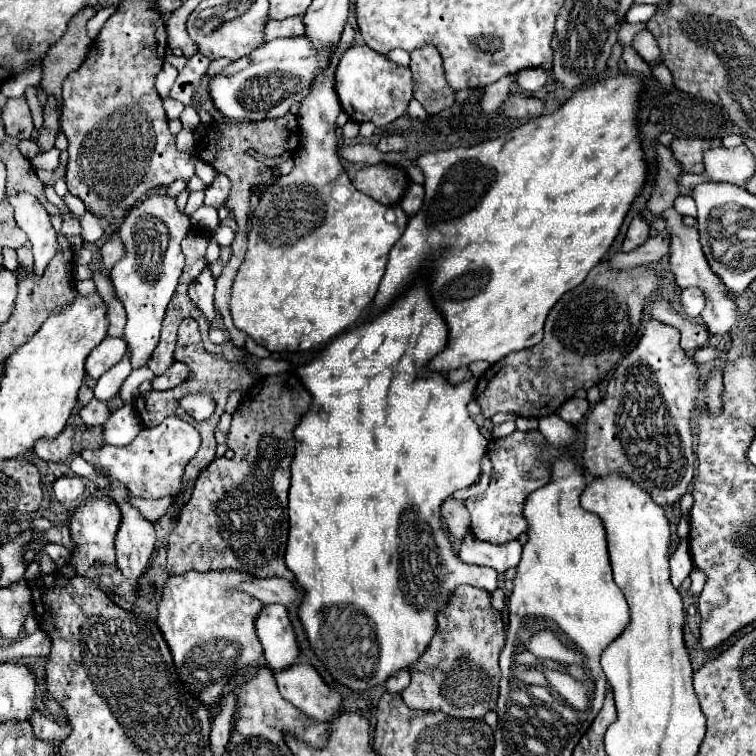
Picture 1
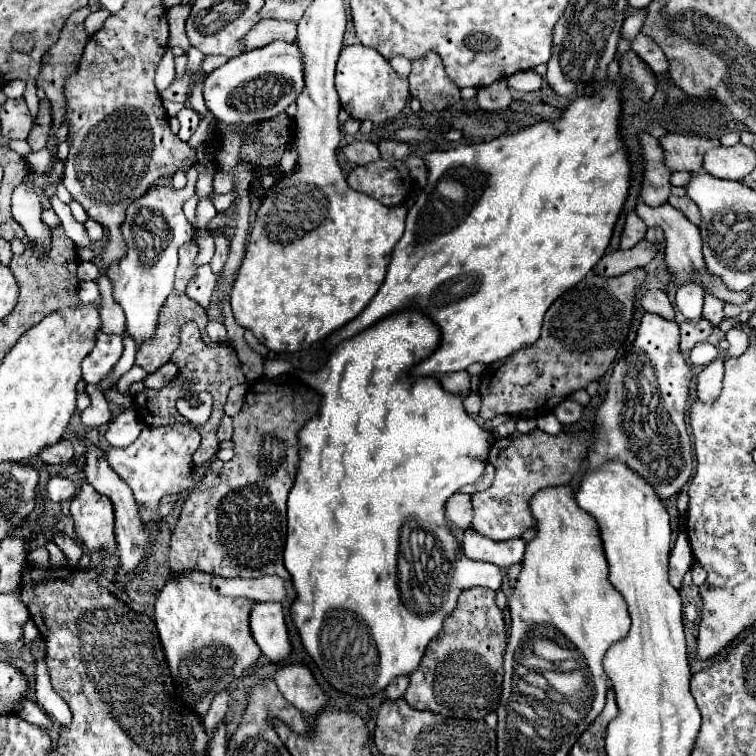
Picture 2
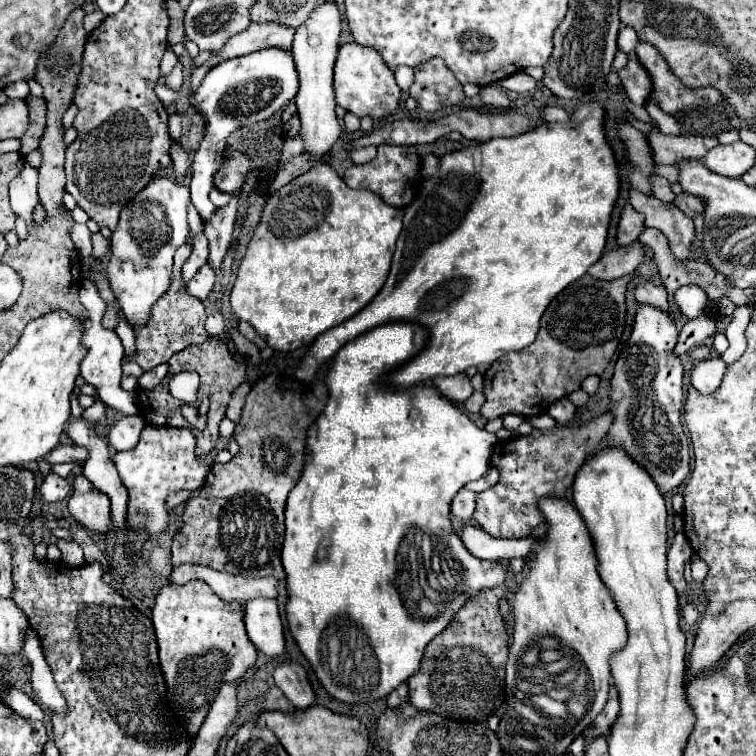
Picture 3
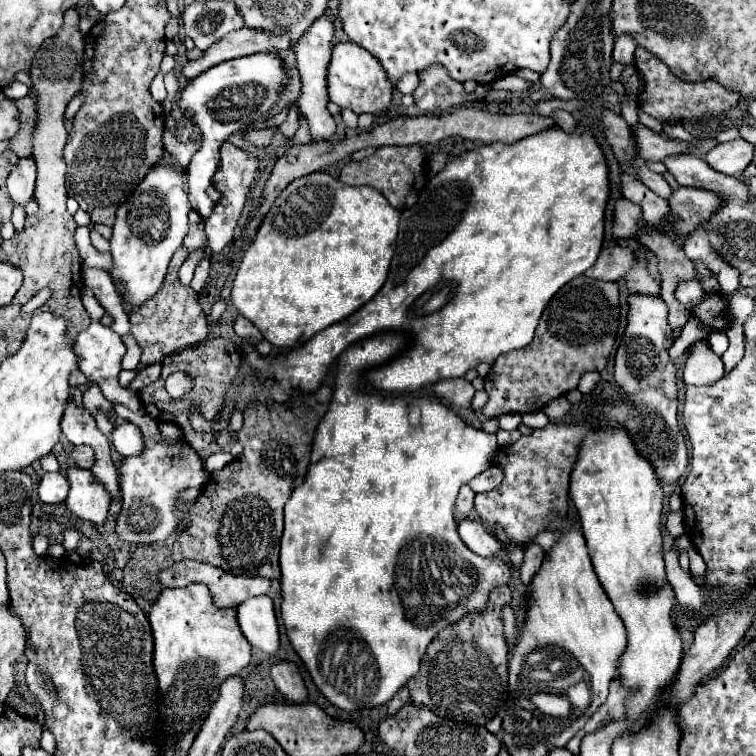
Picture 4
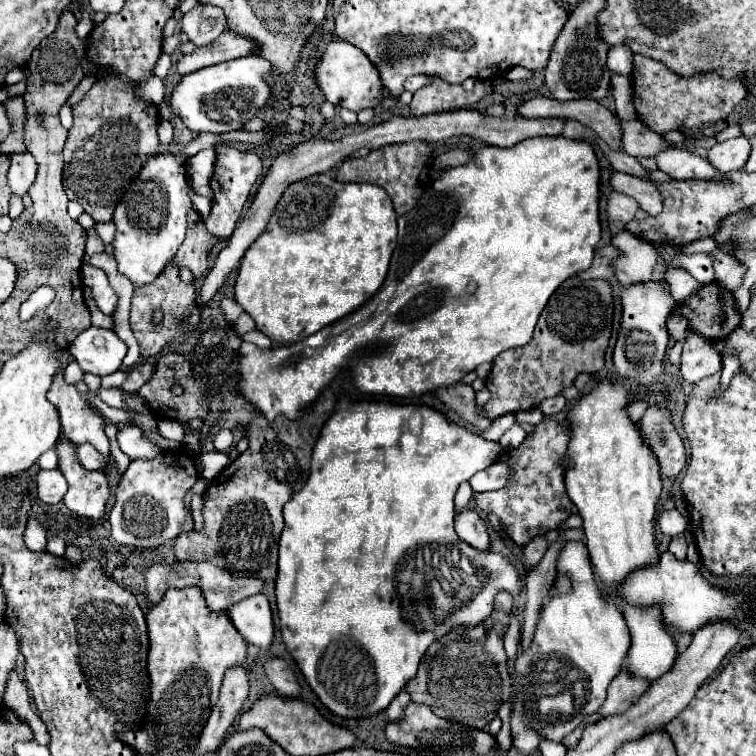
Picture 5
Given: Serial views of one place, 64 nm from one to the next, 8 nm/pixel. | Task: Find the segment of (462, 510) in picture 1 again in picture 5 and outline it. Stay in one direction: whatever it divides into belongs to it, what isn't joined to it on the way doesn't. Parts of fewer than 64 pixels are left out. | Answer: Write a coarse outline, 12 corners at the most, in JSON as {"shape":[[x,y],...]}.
{"shape":[[462,482],[454,504],[458,510],[468,508],[472,500],[472,486]]}

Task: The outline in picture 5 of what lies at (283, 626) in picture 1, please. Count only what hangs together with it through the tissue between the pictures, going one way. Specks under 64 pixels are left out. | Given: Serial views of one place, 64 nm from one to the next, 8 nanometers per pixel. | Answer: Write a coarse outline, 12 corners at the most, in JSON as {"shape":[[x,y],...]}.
{"shape":[[264,594],[226,610],[248,644],[274,640],[270,602]]}

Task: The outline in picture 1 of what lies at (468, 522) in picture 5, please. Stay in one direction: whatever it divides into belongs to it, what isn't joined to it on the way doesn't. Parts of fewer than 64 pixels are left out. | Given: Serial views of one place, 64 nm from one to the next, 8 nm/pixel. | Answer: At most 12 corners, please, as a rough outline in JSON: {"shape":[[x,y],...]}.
{"shape":[[468,534],[460,560],[496,572],[518,566],[522,544],[488,544]]}

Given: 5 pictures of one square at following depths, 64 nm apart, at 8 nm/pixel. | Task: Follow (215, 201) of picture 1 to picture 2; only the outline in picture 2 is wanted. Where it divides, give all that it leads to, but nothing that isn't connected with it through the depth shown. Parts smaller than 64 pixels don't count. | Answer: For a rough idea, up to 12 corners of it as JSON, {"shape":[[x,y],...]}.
{"shape":[[218,170],[214,192],[226,194],[234,188],[234,174]]}

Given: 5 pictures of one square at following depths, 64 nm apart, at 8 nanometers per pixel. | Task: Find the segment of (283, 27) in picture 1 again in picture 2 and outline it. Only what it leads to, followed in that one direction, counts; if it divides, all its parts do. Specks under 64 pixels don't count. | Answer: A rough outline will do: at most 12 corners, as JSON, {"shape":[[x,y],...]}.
{"shape":[[260,20],[244,48],[262,48],[274,40],[294,42],[296,22]]}

